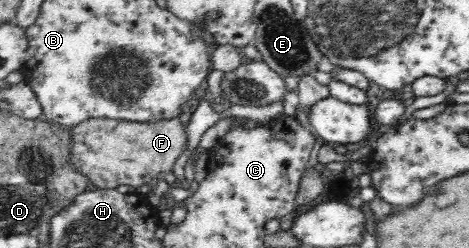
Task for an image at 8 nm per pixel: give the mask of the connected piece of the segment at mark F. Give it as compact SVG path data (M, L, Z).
M90 118L68 128L72 137L70 161L88 177L91 188L116 189L120 184L139 188L150 184L160 172L168 173L184 154L188 135L176 118L153 122L132 122L115 118Z

